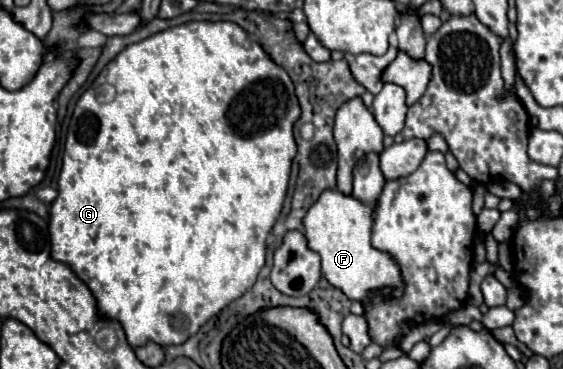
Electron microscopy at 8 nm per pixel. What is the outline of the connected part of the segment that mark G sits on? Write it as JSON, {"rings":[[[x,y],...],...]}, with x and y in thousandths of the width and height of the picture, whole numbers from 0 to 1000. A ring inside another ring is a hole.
{"rings":[[[330,60],[313,76],[288,81],[245,119],[224,125],[135,276],[114,390],[103,531],[89,553],[89,694],[121,715],[131,743],[163,786],[171,802],[174,862],[210,867],[234,943],[263,932],[263,921],[284,932],[288,943],[327,932],[377,856],[440,791],[469,721],[472,640],[497,585],[515,482],[515,444],[526,417],[522,331],[533,314],[533,287],[512,195],[487,173],[469,146],[462,119],[437,119],[437,108],[437,87],[416,60]],[[419,531],[437,531],[437,558],[423,553]]]}

